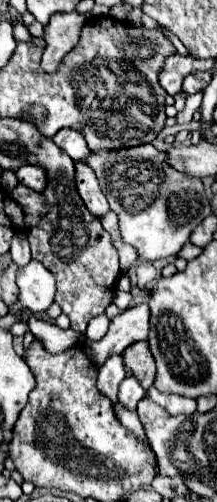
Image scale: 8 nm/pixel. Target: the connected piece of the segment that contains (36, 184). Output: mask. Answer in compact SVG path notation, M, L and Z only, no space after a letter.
M24 165L16 171L16 177L22 185L42 193L44 185L46 185L46 173L40 169L40 167L34 167L34 165Z

